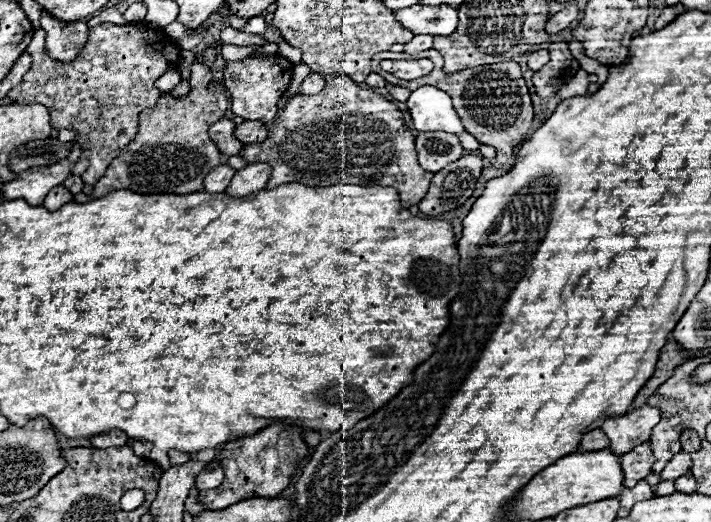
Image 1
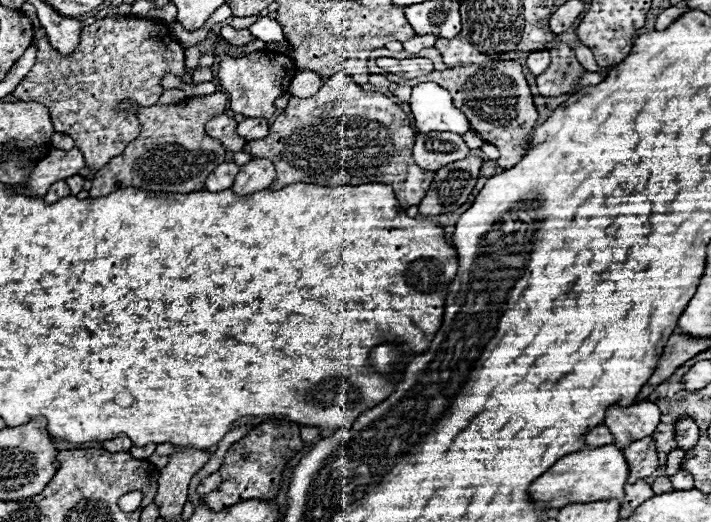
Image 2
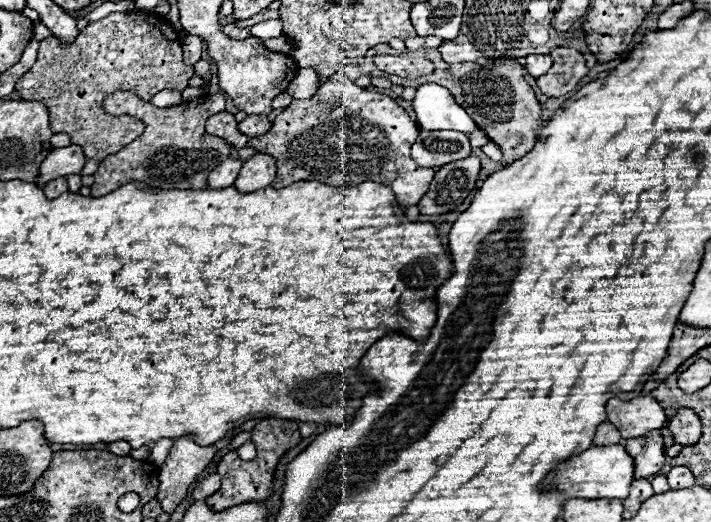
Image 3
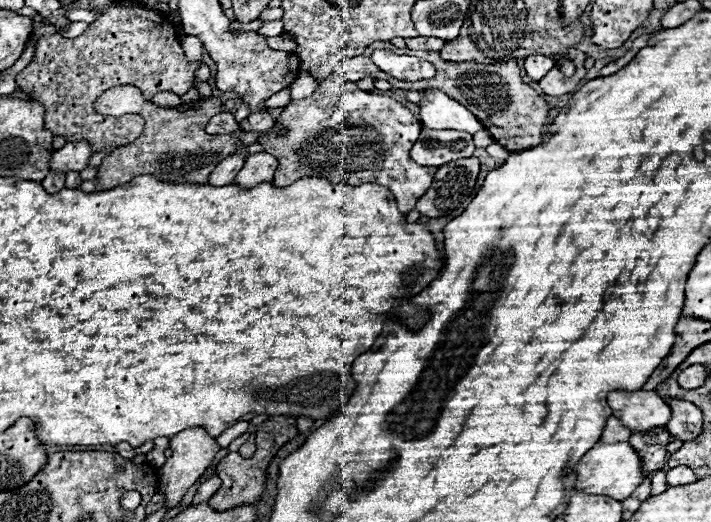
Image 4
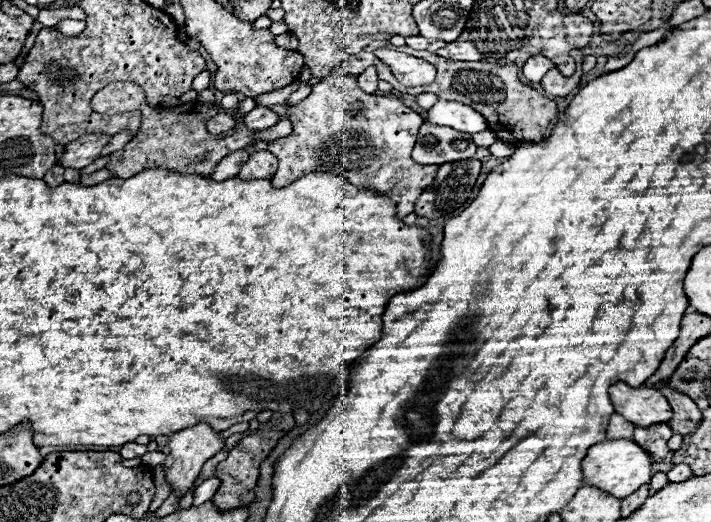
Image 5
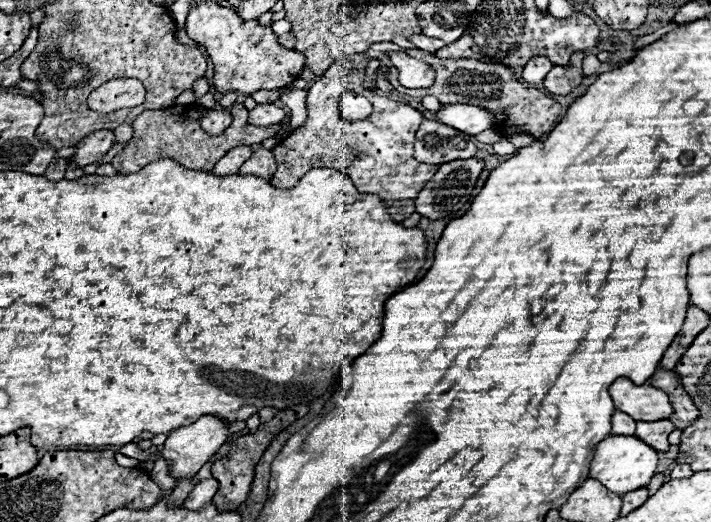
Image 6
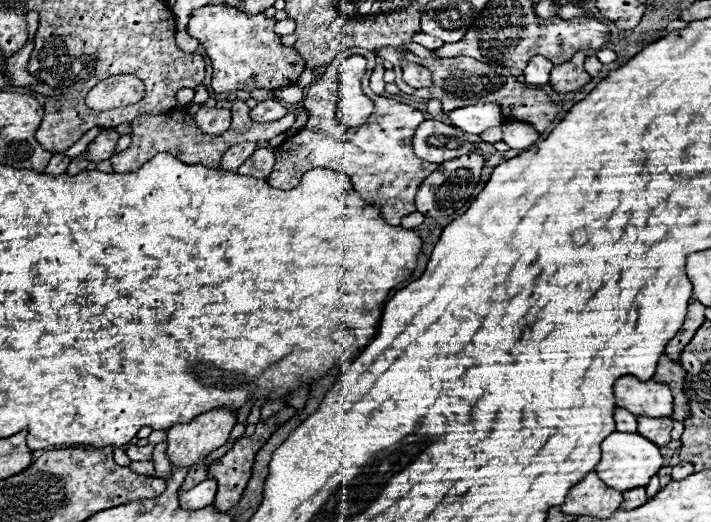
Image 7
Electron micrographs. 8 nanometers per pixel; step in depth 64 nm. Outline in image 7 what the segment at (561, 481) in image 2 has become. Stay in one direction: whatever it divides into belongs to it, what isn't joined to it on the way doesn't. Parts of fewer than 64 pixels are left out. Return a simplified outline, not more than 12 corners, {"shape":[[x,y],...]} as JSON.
{"shape":[[612,432],[596,464],[618,492],[648,486],[660,448],[640,434]]}

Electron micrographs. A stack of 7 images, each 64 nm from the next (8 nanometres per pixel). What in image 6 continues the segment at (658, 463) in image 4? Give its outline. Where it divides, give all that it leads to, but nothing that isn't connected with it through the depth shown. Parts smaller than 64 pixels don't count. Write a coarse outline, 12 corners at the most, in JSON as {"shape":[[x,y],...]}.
{"shape":[[670,420],[636,422],[636,438],[668,452]]}

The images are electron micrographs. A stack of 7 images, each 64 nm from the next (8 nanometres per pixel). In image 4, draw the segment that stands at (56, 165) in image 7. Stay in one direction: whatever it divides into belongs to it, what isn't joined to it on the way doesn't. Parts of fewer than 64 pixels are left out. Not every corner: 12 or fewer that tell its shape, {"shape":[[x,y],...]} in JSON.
{"shape":[[50,172],[42,186],[48,194],[64,188],[64,174]]}

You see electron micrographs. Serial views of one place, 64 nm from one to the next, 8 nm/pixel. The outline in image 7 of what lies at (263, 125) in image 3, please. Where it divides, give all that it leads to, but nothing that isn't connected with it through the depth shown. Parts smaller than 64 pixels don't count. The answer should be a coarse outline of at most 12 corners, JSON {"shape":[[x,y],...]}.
{"shape":[[276,100],[258,102],[250,110],[254,122],[274,122],[288,114]]}

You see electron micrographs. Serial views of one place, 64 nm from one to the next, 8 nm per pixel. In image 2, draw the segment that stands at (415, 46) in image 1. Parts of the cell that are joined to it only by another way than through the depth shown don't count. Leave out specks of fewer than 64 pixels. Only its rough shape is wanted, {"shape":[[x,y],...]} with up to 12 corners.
{"shape":[[414,36],[404,42],[408,54],[432,48],[436,36]]}

